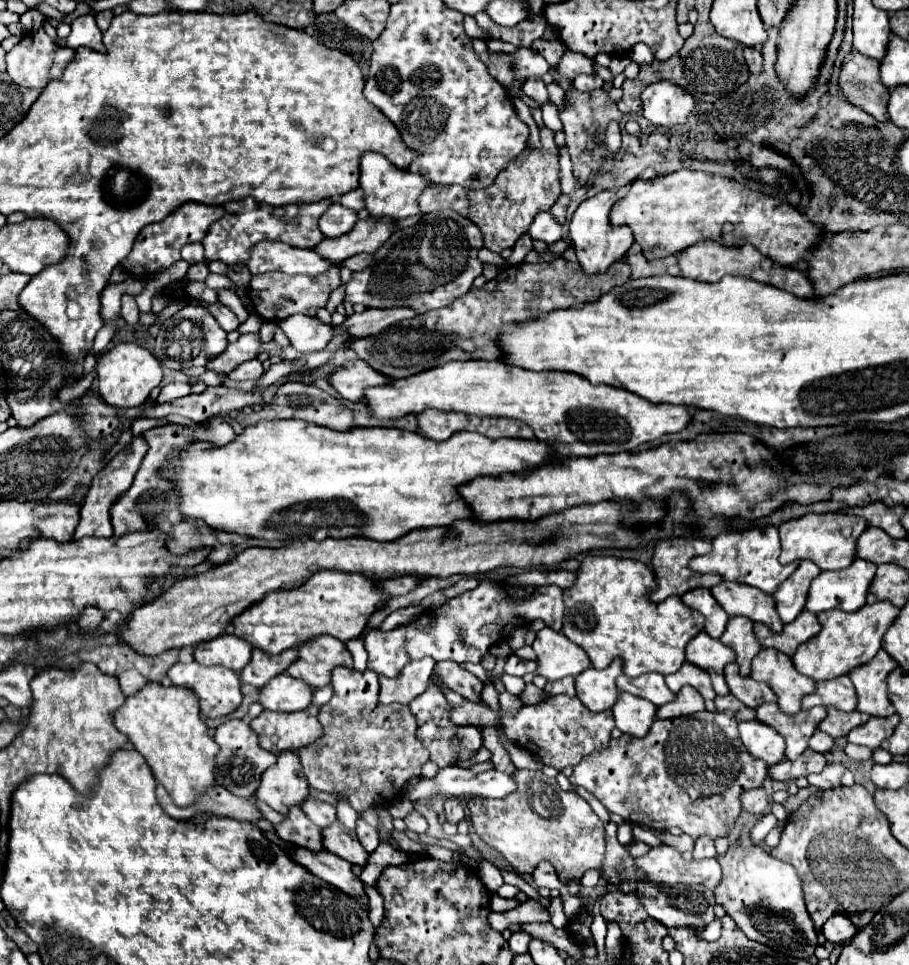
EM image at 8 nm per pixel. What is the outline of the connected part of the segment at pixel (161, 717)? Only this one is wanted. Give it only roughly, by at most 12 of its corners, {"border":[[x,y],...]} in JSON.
{"border":[[147,683],[115,727],[177,807],[215,785],[219,745],[189,689]]}

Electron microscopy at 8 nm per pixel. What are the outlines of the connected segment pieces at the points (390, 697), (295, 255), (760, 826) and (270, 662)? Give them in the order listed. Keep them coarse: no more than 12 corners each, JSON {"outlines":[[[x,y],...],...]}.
{"outlines":[[[425,657],[389,679],[379,701],[409,705],[427,691],[435,661]],[[285,243],[257,245],[251,253],[253,275],[281,271],[317,277],[341,267],[313,249]],[[773,813],[763,815],[751,831],[753,843],[763,843],[775,825]],[[253,649],[241,681],[261,689],[297,659],[295,649]]]}

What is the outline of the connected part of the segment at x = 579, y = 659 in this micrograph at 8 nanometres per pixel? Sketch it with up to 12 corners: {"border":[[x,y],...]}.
{"border":[[537,631],[537,673],[549,681],[591,667],[563,633]]}

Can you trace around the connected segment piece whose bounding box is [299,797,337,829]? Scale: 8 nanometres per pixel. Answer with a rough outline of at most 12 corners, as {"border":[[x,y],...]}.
{"border":[[307,797],[299,807],[325,829],[337,819],[335,807]]}

